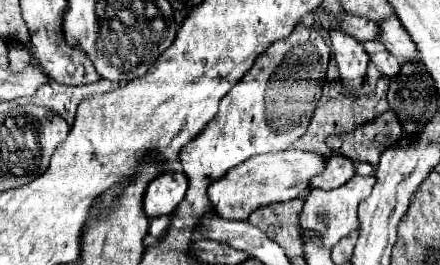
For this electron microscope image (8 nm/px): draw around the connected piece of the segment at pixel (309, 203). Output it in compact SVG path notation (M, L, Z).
M355 175L351 179L351 183L345 183L343 187L337 187L337 189L331 189L331 191L311 189L309 195L307 195L307 199L305 199L303 211L299 215L299 229L303 233L305 231L319 233L319 237L323 239L323 245L327 249L335 247L343 237L351 235L359 227L359 221L357 221L357 205L359 205L359 201L367 199L367 195L371 193L373 185L375 185L375 177Z

